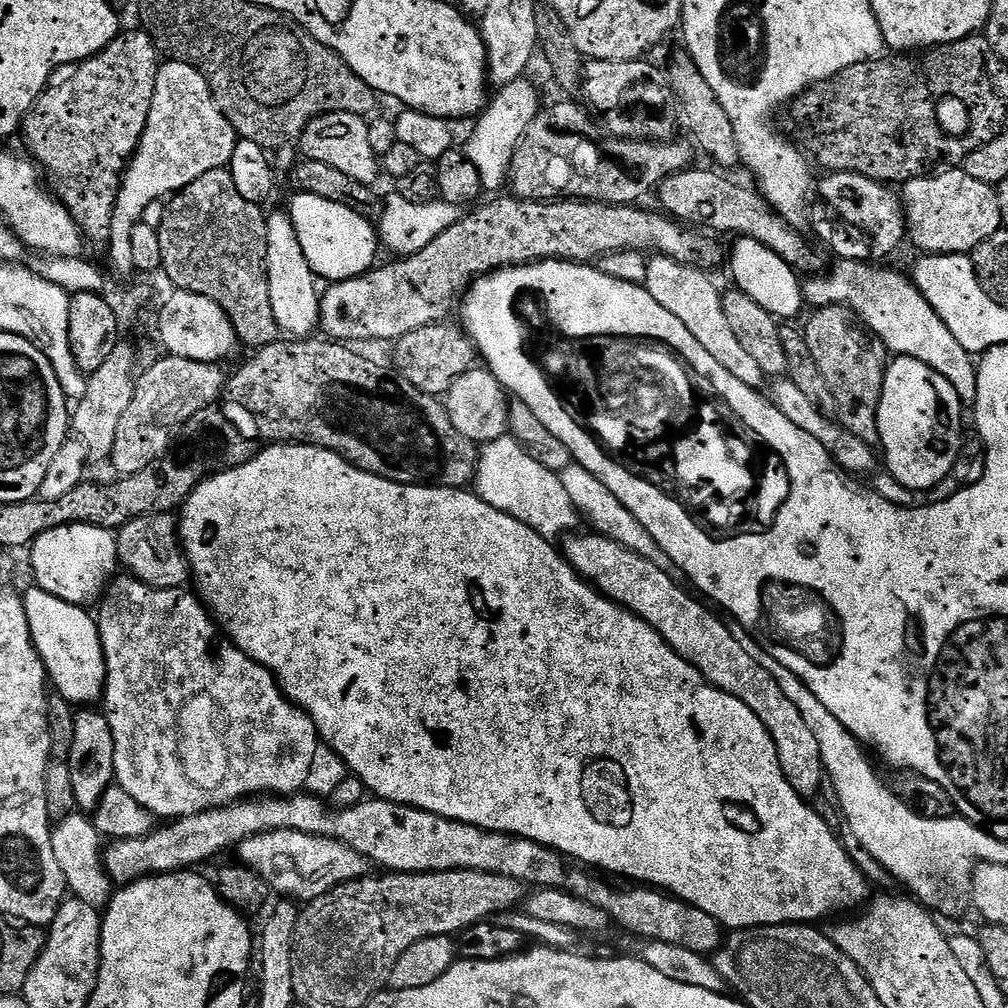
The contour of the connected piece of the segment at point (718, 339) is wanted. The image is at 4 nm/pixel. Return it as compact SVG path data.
M653 255L648 260L643 287L648 289L658 306L670 310L670 314L674 314L674 318L678 318L678 322L682 322L682 326L686 326L686 330L690 330L690 334L702 342L706 354L710 354L718 366L730 370L738 382L746 382L746 386L757 390L763 389L763 384L766 384L764 371L758 367L758 362L754 362L752 355L746 354L742 342L738 342L735 337L734 330L730 330L724 314L721 289L716 289L708 276L711 275L707 271L678 264L665 256Z

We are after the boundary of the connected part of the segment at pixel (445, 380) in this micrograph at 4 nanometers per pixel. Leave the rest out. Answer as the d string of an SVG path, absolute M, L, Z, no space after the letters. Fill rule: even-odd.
M441 322L410 330L394 344L394 368L407 378L418 390L428 396L443 397L450 390L452 380L466 374L477 363L476 345L468 338L468 333L455 323Z

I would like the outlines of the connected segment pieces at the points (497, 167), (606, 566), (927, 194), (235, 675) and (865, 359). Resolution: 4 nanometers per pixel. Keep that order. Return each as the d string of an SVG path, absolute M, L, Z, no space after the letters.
M521 78L510 82L505 88L499 89L491 97L490 103L484 111L475 117L473 124L476 125L473 126L468 141L462 145L462 151L469 166L476 171L481 189L485 193L496 194L499 193L496 191L500 187L502 189L505 187L508 166L512 161L514 150L541 111L540 96L536 93L535 86L528 81L528 78Z
M599 534L576 535L569 535L564 541L569 540L562 544L564 557L572 563L575 572L593 584L603 596L642 618L642 622L662 634L668 645L682 659L693 664L709 684L738 698L738 702L746 702L774 738L780 765L790 786L794 786L799 796L812 798L820 783L823 785L826 780L818 742L814 734L810 734L810 726L806 726L794 702L782 694L782 686L778 686L778 682L774 682L774 678L770 678L770 674L762 670L762 666L758 666L758 662L754 662L742 646L738 646L738 638L732 636L732 628L724 625L715 616L717 613L707 603L697 599L687 587L679 588L676 576L658 570L654 562L634 554L634 550Z
M944 170L939 174L923 176L920 180L912 180L902 188L902 203L906 232L924 254L934 256L959 256L971 254L982 242L986 242L995 232L1002 228L1002 210L998 206L996 188L986 182L978 182L978 178L970 178L963 170Z
M124 574L109 583L99 601L99 608L100 613L97 611L94 619L102 638L106 668L102 711L108 717L110 730L114 734L115 783L122 790L126 790L126 794L130 794L130 798L134 798L134 802L138 802L138 806L142 806L156 818L179 818L193 816L211 808L224 808L228 804L235 804L238 800L256 798L261 794L294 796L303 789L300 787L307 782L308 775L311 774L312 767L316 764L318 737L314 722L308 713L296 707L285 696L284 691L277 684L275 676L268 668L263 668L258 662L250 659L245 652L238 650L236 643L221 632L220 625L209 616L208 609L205 608L195 591L189 590L187 587L151 588L141 580Z
M829 304L827 308L813 311L808 325L803 325L802 335L806 346L810 346L810 354L814 354L814 362L818 362L818 370L822 370L822 378L826 378L826 386L830 386L830 394L834 394L836 403L835 419L854 438L862 438L862 442L873 446L879 445L878 406L882 398L884 372L890 363L888 345L877 338L857 317L851 307Z

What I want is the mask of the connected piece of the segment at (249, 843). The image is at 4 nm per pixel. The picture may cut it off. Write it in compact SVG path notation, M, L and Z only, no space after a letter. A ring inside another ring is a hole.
M274 830L254 834L238 845L239 863L257 872L271 891L292 902L322 898L330 890L351 880L361 880L370 872L370 861L350 846L325 836L302 834L298 830Z

